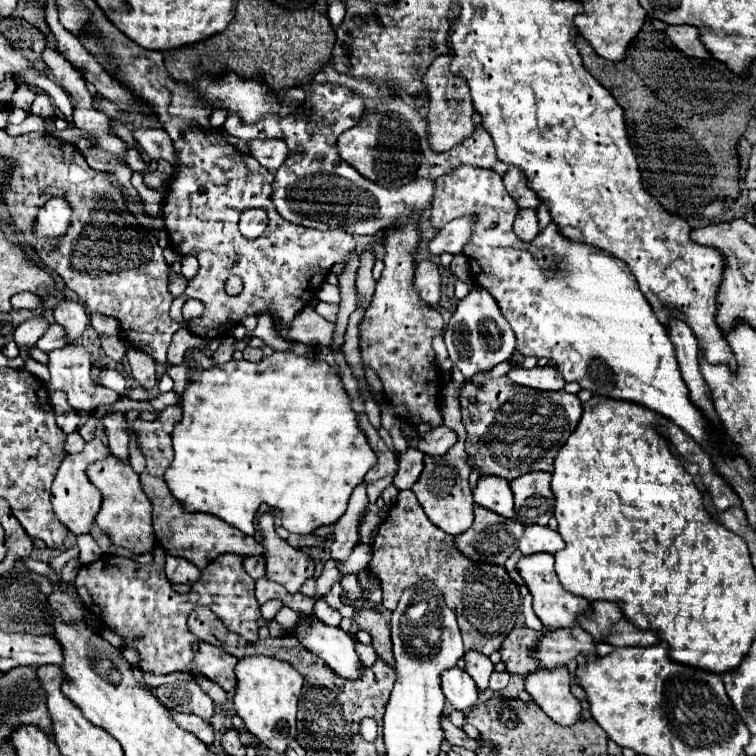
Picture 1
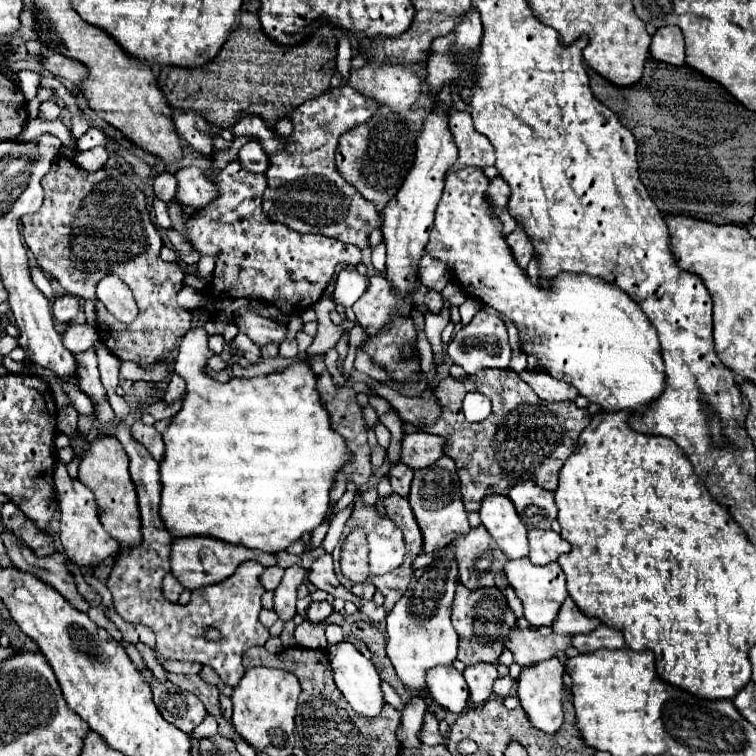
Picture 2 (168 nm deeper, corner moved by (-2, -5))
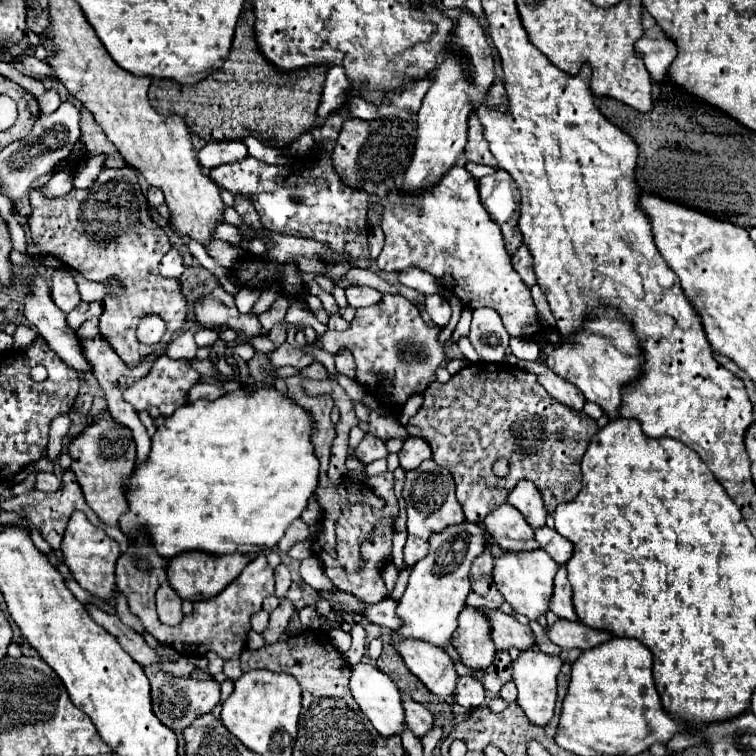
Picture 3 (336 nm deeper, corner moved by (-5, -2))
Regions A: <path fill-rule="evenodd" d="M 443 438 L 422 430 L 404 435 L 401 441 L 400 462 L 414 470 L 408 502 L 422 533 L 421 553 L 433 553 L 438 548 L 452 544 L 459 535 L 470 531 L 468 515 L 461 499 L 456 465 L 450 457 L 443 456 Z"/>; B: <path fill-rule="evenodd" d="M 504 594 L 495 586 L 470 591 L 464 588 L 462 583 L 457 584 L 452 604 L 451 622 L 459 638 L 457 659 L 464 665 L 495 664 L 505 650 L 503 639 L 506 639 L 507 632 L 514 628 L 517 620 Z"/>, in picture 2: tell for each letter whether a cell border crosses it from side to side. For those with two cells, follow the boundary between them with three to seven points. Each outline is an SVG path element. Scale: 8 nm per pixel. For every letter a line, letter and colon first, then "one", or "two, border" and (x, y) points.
A: two, border (443, 456), (440, 456), (428, 466), (415, 470)
B: one

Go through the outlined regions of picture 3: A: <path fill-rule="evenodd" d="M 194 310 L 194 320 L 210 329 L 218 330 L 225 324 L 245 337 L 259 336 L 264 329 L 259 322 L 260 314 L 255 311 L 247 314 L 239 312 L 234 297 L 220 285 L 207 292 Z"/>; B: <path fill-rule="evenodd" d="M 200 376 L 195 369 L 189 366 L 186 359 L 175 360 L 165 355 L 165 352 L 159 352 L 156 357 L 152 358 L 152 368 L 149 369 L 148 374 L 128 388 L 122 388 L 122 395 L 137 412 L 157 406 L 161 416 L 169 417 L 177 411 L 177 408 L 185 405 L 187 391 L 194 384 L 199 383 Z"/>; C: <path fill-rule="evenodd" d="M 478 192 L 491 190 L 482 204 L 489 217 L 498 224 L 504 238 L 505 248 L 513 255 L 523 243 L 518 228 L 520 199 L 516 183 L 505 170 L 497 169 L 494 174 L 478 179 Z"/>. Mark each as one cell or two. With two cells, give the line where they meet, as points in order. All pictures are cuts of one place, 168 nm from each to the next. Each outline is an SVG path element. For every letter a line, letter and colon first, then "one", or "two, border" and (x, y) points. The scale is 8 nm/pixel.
A: one
B: one
C: one

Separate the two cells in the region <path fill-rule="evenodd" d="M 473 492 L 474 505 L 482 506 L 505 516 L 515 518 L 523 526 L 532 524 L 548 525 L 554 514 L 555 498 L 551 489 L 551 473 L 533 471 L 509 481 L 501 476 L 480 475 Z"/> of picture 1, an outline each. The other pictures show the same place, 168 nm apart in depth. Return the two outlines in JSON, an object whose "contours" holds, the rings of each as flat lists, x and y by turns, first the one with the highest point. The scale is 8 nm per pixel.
{"contours":[[[533,471,509,481,514,500,515,520,523,526,548,525,554,514,555,498,551,473]],[[480,475,473,492,474,505,482,506,505,516,515,518,514,500,509,480,501,476]]]}

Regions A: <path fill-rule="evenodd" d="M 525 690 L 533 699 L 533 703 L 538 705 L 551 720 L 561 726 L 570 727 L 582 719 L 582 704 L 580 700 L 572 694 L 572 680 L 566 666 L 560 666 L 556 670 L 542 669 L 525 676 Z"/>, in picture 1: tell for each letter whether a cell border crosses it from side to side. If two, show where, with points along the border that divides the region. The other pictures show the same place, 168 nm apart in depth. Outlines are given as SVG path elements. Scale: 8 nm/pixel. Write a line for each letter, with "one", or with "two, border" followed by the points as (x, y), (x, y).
A: one

